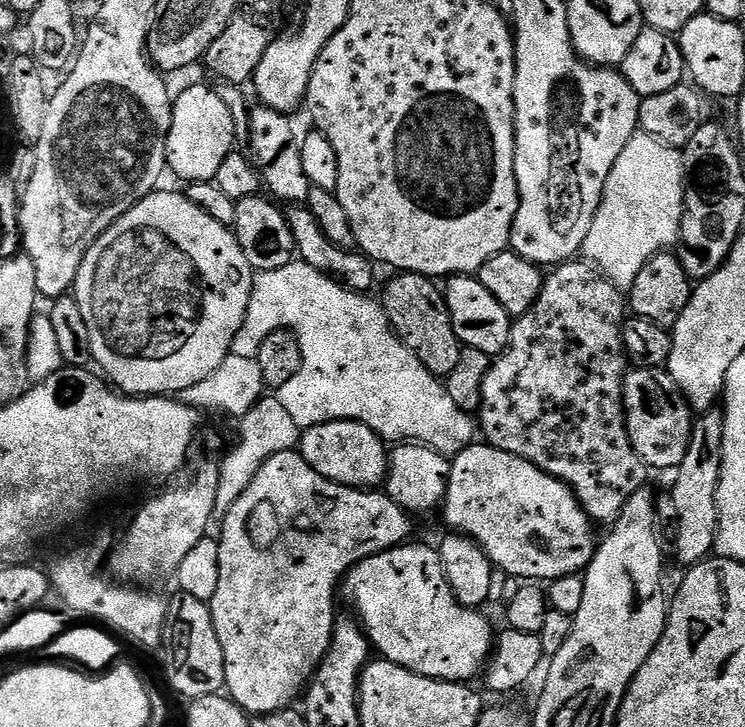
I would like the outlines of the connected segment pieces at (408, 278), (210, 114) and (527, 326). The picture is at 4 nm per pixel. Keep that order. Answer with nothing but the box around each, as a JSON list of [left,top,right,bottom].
[[382,272,462,378],[166,84,237,184],[478,262,650,526]]

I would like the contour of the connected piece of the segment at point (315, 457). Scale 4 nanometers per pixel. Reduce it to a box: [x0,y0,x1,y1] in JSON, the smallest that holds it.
[298,420,390,490]

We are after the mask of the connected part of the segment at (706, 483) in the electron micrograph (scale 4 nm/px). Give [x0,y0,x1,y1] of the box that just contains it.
[670,410,724,566]

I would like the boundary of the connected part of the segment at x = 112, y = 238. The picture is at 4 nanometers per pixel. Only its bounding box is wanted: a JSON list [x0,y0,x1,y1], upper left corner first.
[74,190,254,396]

